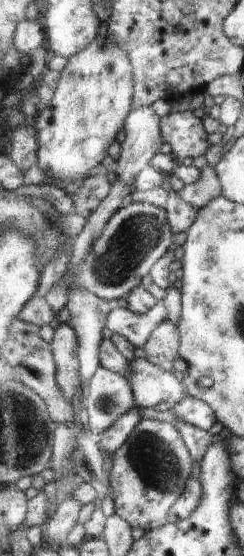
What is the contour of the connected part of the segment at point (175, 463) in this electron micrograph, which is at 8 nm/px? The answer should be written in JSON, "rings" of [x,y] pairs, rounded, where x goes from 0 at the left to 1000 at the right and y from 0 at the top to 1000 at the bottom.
{"rings":[[[586,754],[574,770],[557,768],[541,788],[525,790],[525,795],[467,820],[463,844],[451,849],[447,890],[471,906],[475,924],[533,939],[545,950],[582,950],[607,957],[680,948],[697,941],[689,928],[701,924],[705,912],[734,903],[738,896],[750,896],[783,863],[811,854],[816,838],[738,770],[697,757]]]}

